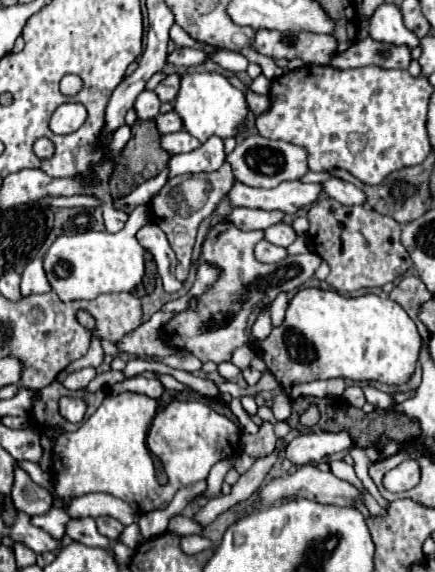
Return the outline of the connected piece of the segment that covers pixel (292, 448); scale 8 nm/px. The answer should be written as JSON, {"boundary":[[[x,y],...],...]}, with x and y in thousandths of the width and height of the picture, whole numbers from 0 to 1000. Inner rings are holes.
{"boundary":[[[710,755],[687,759],[660,776],[655,797],[678,811],[729,811],[738,801],[761,797],[770,790],[784,790],[793,783],[807,783],[807,766],[798,755]]]}

